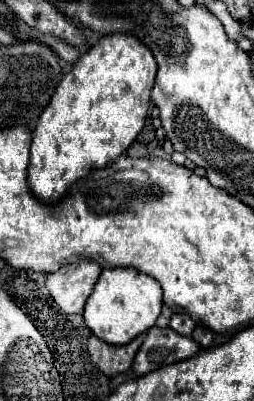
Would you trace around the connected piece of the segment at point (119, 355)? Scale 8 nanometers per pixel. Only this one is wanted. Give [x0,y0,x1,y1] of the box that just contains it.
[89,334,143,376]

